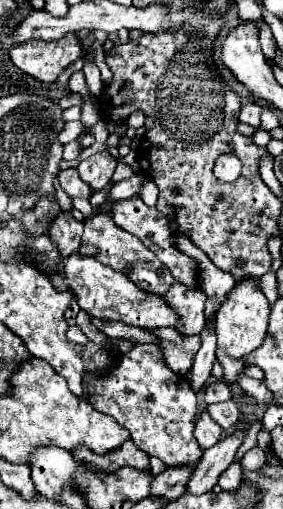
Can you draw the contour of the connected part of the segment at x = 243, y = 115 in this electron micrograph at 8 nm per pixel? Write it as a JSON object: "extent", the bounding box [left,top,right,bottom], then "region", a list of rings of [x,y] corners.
{"extent":[239,104,261,128],"region":[[[245,104],[239,112],[239,122],[249,124],[253,128],[259,128],[259,118],[261,118],[261,108],[257,104]]]}

